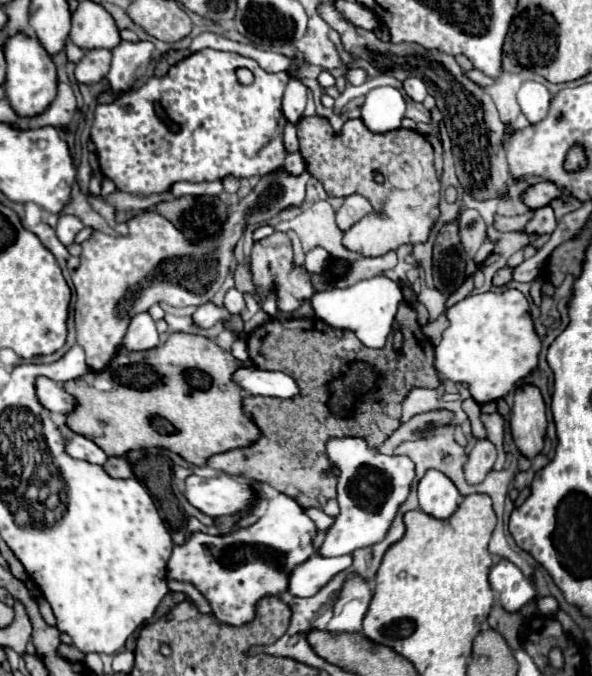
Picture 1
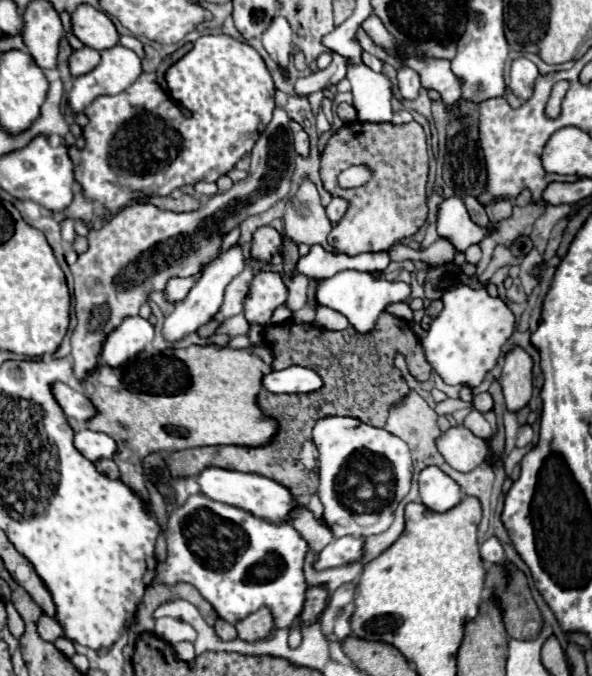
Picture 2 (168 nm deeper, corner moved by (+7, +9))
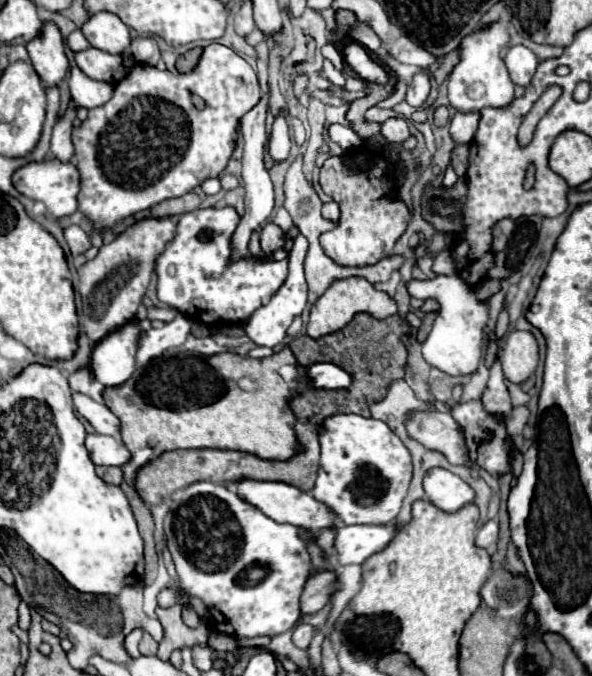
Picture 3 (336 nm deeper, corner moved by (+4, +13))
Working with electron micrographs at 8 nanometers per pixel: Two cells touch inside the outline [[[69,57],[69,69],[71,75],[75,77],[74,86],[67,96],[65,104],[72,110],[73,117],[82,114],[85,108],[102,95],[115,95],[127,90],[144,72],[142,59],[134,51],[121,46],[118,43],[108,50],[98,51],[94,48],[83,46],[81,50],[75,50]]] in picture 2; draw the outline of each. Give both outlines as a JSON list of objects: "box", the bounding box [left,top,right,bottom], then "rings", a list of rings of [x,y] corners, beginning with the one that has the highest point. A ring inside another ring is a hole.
[{"box":[65,43,144,118],"rings":[[[118,43],[113,48],[101,51],[100,62],[94,70],[88,72],[88,74],[83,74],[83,76],[75,77],[74,86],[68,94],[65,104],[70,107],[73,117],[76,118],[84,112],[85,108],[92,103],[96,97],[115,95],[127,90],[127,88],[138,79],[140,74],[144,72],[142,69],[142,59],[135,54],[134,51]]]},{"box":[69,46,101,77],"rings":[[[83,46],[81,50],[75,50],[69,57],[69,69],[71,75],[74,77],[88,74],[98,66],[101,59],[101,51],[94,50],[94,48],[87,48]]]}]

